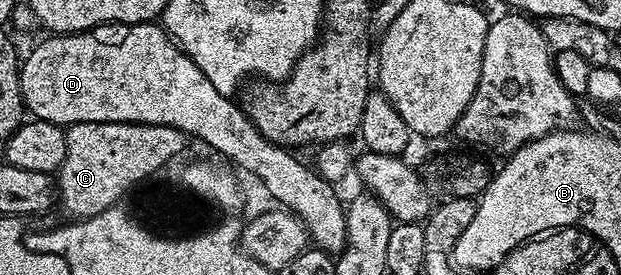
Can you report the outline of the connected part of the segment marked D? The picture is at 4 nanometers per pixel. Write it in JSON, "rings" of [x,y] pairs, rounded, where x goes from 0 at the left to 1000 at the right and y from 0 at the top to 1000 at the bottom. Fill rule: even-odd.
{"rings":[[[245,76],[240,84],[174,84],[164,98],[155,98],[151,113],[135,113],[118,127],[98,127],[93,120],[84,124],[82,142],[64,153],[52,185],[52,200],[35,218],[31,251],[31,320],[37,342],[39,393],[55,429],[69,433],[76,447],[93,447],[97,455],[113,455],[124,444],[185,444],[185,447],[225,447],[233,458],[277,458],[279,469],[291,473],[309,509],[322,505],[327,520],[335,520],[346,549],[354,549],[361,582],[370,585],[380,611],[393,607],[395,618],[404,622],[404,636],[411,651],[419,651],[424,662],[424,680],[444,724],[444,742],[454,745],[461,764],[480,785],[481,800],[494,822],[498,869],[509,902],[515,913],[527,916],[535,935],[544,931],[546,916],[552,909],[559,884],[559,775],[556,764],[554,727],[546,727],[546,709],[538,676],[525,665],[520,647],[514,640],[512,622],[494,607],[480,578],[480,560],[470,556],[461,535],[448,535],[443,520],[433,509],[412,469],[398,407],[391,400],[390,385],[377,356],[357,345],[343,316],[341,298],[332,287],[330,265],[324,265],[324,251],[317,251],[317,236],[296,193],[293,171],[262,109],[254,80]]]}

